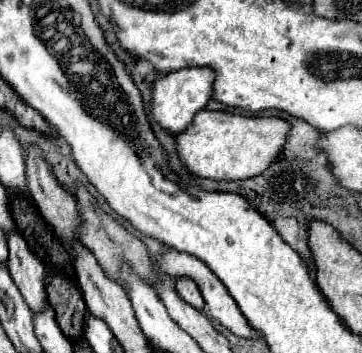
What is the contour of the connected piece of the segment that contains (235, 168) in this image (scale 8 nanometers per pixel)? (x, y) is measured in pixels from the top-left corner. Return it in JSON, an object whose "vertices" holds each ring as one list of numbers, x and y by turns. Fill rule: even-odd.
{"vertices":[[202,110,198,118,194,118,194,124,176,136,176,142,180,158,196,176,210,180,246,180,260,176,278,156,282,156,290,130,290,122,276,116,260,118]]}

